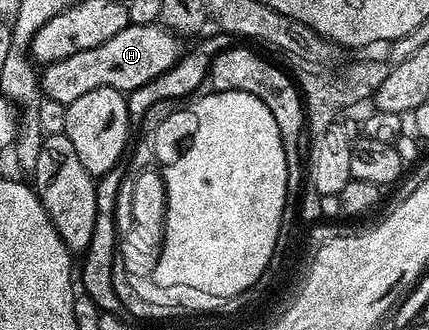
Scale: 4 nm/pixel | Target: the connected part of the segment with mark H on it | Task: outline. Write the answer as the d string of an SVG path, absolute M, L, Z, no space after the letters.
M161 22L152 25L131 23L120 29L116 37L104 41L104 45L96 45L96 49L84 49L55 63L45 64L40 71L40 86L47 100L59 105L76 101L76 97L84 97L84 93L92 93L92 89L101 87L129 93L140 85L148 85L148 81L160 77L160 73L178 63L178 43L179 36L162 26Z

